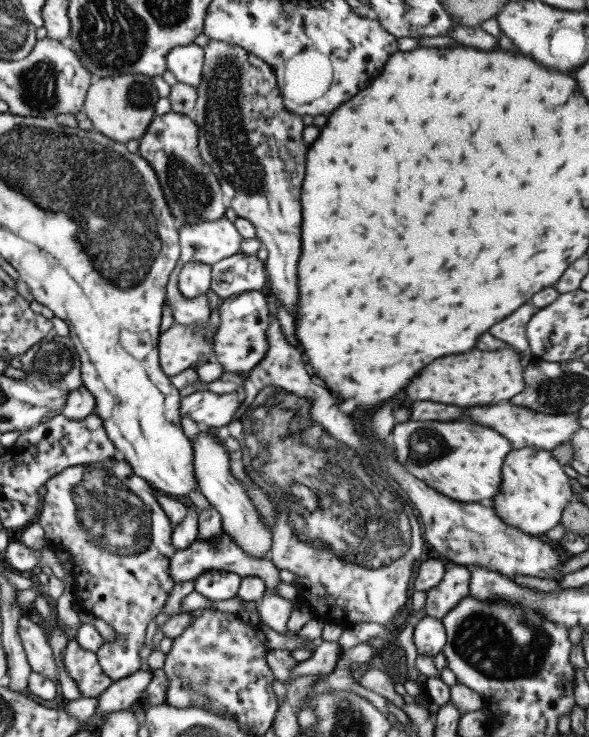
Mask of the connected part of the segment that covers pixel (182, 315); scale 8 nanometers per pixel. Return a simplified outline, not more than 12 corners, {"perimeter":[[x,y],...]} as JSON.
{"perimeter":[[184,262],[171,270],[165,297],[173,320],[200,324],[210,316],[207,296],[185,298],[177,287]]}

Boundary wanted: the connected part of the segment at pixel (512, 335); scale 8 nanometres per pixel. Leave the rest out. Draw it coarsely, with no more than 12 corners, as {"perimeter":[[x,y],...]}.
{"perimeter":[[527,304],[503,318],[489,332],[533,362],[525,336],[537,308]]}

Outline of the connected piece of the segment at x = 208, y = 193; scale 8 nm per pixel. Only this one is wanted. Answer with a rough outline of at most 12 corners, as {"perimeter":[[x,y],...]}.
{"perimeter":[[153,115],[136,152],[177,226],[225,204],[187,115]]}

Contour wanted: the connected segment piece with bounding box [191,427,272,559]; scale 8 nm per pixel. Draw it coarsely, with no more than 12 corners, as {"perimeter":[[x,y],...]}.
{"perimeter":[[209,427],[191,441],[197,488],[222,532],[269,558],[272,533]]}

